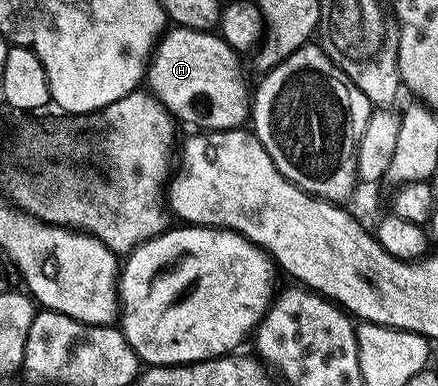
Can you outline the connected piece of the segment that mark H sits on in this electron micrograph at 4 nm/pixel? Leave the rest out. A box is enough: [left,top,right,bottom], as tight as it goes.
[147,26,251,132]

